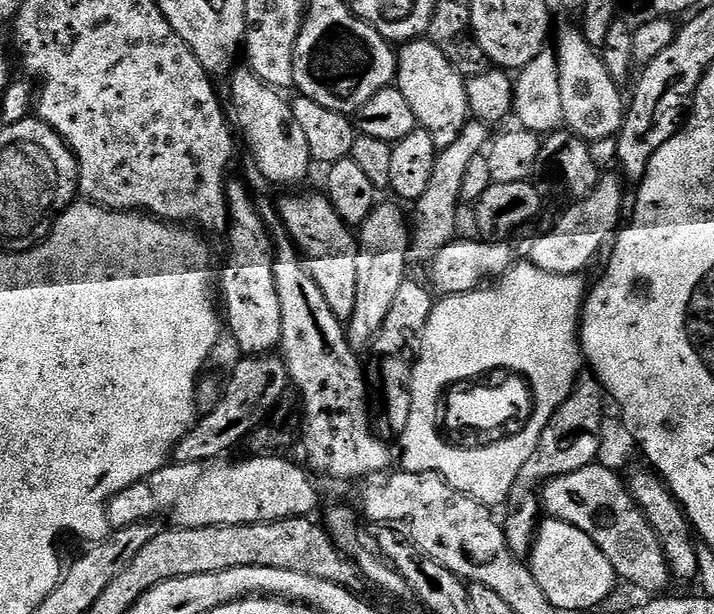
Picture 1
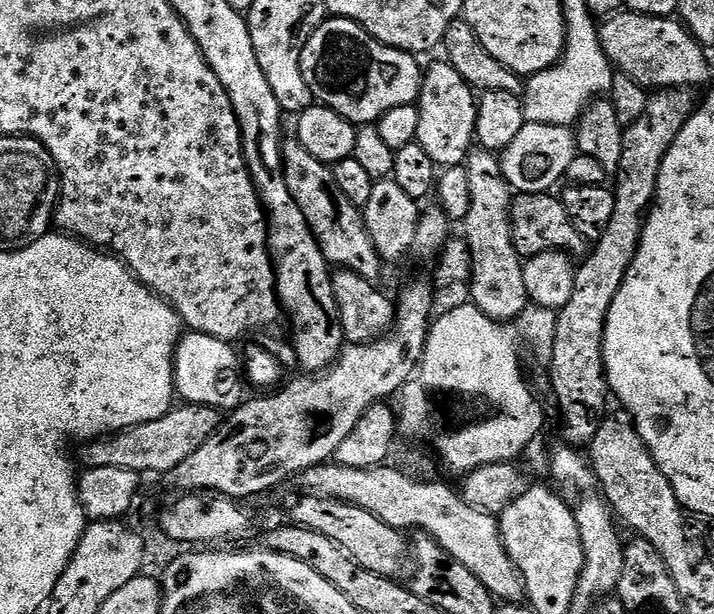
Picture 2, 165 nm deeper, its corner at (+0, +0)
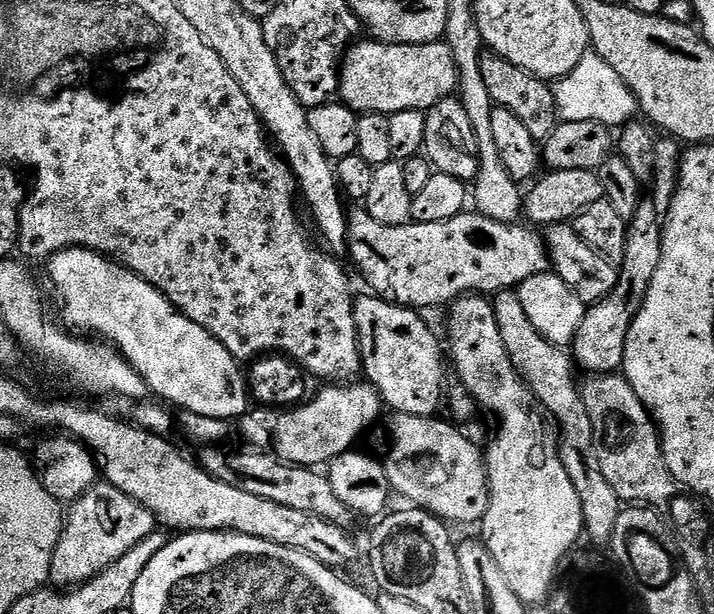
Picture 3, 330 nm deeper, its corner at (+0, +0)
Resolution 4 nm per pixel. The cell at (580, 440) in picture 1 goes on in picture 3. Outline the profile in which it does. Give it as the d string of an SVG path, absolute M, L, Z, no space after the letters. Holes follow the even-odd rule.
M648 198L641 199L638 210L627 221L628 241L624 251L624 261L618 265L619 272L614 290L606 298L599 300L585 311L582 322L576 331L576 337L570 345L570 355L575 367L584 374L601 372L619 373L624 366L624 347L626 334L630 330L636 310L642 306L646 298L646 290L654 278L654 270L658 270L658 262L662 262L662 212Z

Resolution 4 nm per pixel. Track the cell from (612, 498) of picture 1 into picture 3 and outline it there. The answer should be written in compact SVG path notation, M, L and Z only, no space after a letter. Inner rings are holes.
M393 415L392 441L388 444L388 453L382 456L382 463L391 491L409 500L409 505L427 510L449 525L476 524L483 521L488 509L488 466L485 453L468 436L436 416Z

